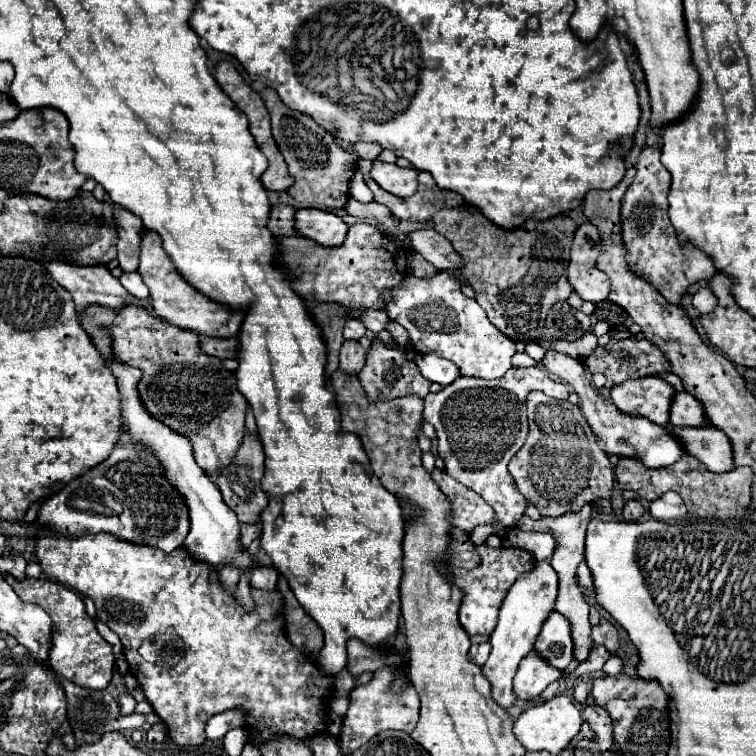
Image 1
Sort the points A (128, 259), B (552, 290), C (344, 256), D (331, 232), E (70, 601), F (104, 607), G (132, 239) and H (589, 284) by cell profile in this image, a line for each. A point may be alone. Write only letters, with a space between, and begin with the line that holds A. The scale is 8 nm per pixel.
A G
B
C
D
E
F
H

